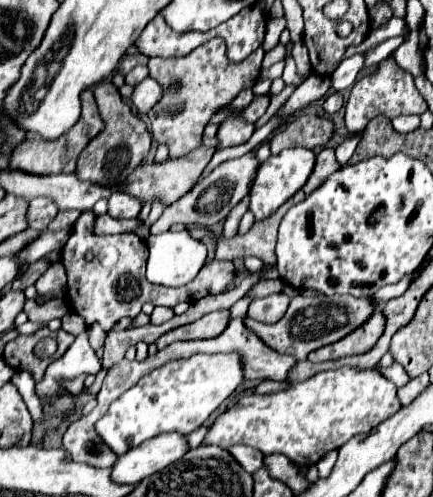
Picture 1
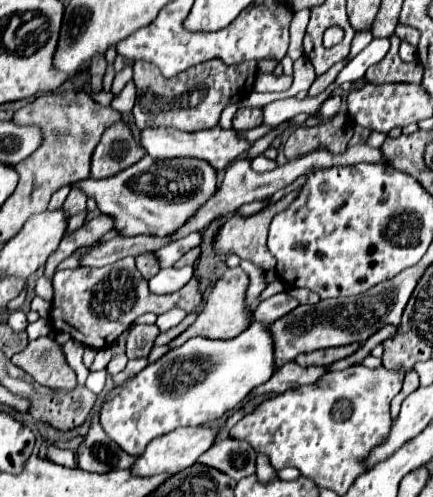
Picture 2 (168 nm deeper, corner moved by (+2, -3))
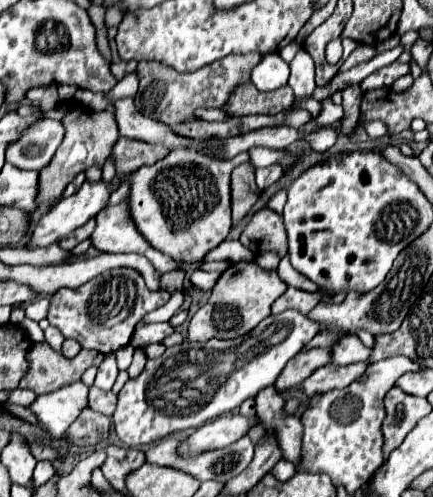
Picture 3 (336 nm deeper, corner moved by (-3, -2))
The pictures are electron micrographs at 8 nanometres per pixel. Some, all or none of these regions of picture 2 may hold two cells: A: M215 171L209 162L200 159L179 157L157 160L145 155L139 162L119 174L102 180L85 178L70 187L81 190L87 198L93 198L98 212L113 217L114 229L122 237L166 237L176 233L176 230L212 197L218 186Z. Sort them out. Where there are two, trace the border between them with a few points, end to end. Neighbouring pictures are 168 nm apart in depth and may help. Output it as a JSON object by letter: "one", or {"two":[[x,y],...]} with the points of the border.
{"A":"one"}

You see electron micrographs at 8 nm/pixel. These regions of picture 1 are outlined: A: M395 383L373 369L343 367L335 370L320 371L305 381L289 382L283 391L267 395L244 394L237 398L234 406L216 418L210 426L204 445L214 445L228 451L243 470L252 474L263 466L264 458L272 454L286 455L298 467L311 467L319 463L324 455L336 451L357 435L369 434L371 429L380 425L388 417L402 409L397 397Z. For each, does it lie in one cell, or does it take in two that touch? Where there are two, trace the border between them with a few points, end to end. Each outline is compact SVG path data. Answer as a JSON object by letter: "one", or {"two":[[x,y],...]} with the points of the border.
{"A":{"two":[[226,450],[235,443],[242,443],[253,446],[265,456]]}}

